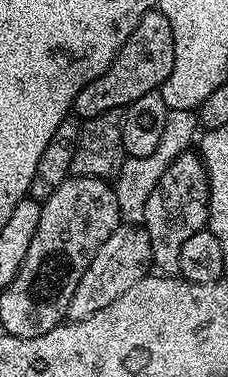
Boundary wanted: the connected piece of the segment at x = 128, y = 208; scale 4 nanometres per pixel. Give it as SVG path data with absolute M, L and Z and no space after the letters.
M167 109L164 122L163 137L156 146L156 150L152 154L144 156L127 156L118 174L112 184L114 193L116 194L117 210L119 219L123 223L141 225L144 218L144 209L147 205L148 198L151 196L152 190L155 189L160 177L164 171L172 164L172 162L181 154L187 151L191 144L196 130L199 131L197 113L188 110L172 110Z

